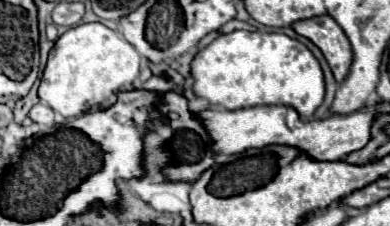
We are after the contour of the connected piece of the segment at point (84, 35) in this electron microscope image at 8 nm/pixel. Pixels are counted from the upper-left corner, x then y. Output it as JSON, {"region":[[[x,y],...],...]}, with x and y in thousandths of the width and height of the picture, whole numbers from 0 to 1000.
{"region":[[[208,102],[141,181],[100,367],[100,438],[162,518],[223,509],[356,341],[356,270],[346,208],[290,128],[259,102]]]}

